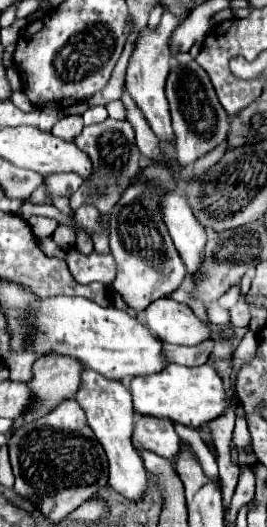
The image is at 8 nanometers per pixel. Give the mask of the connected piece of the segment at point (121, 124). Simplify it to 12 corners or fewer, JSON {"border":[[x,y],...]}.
{"border":[[129,121],[83,127],[73,143],[93,159],[93,179],[69,197],[101,213],[139,171]]}

